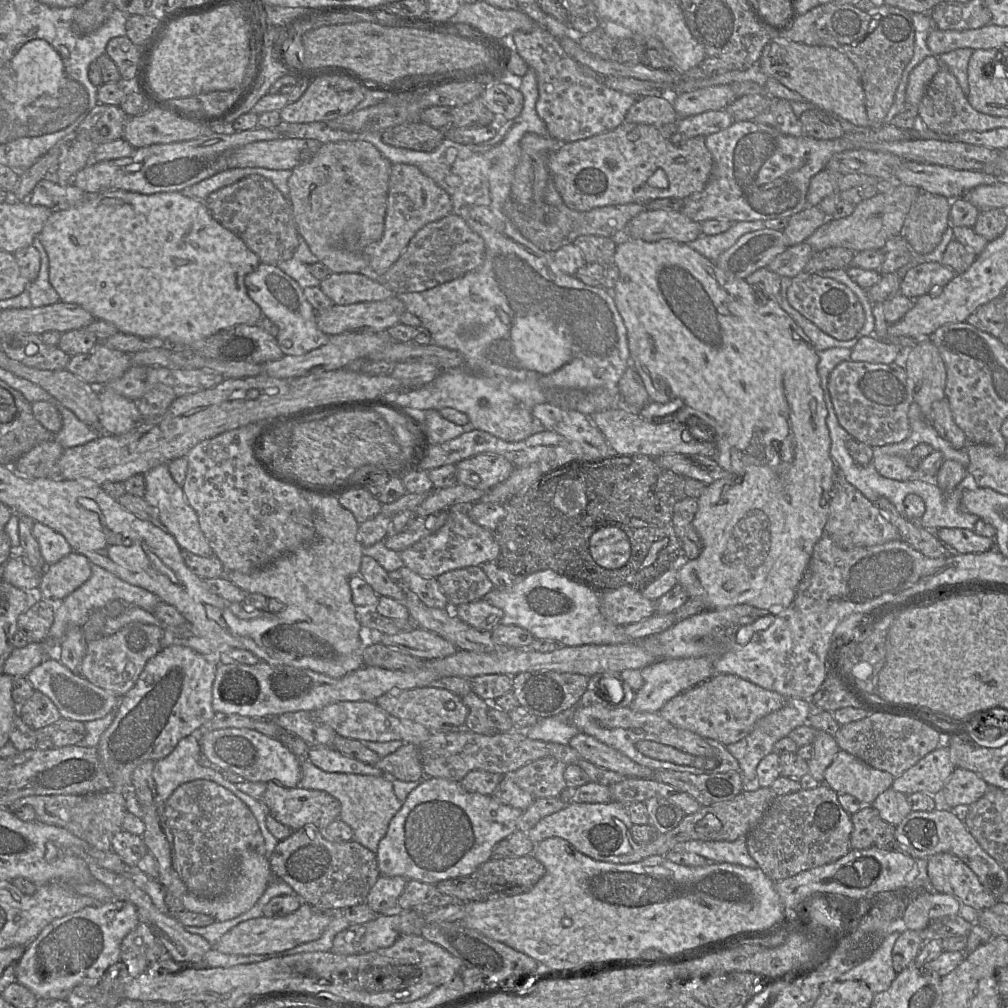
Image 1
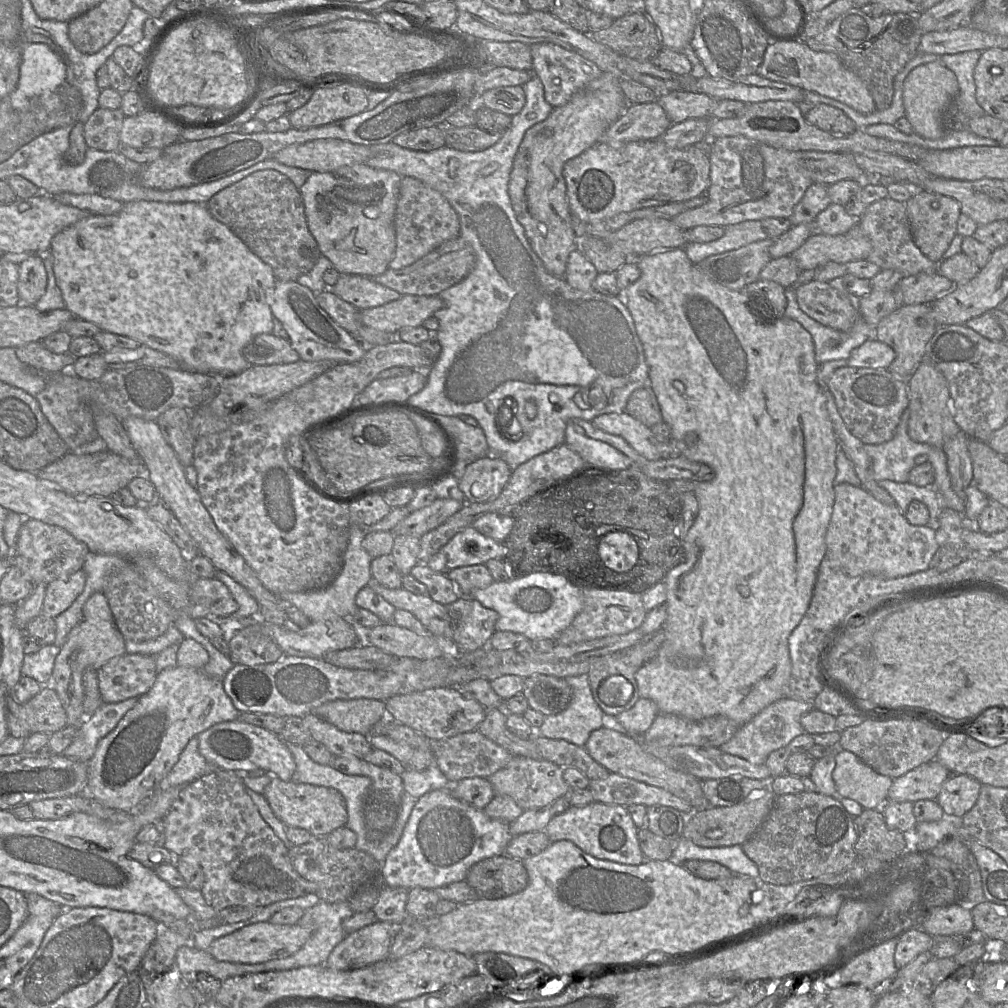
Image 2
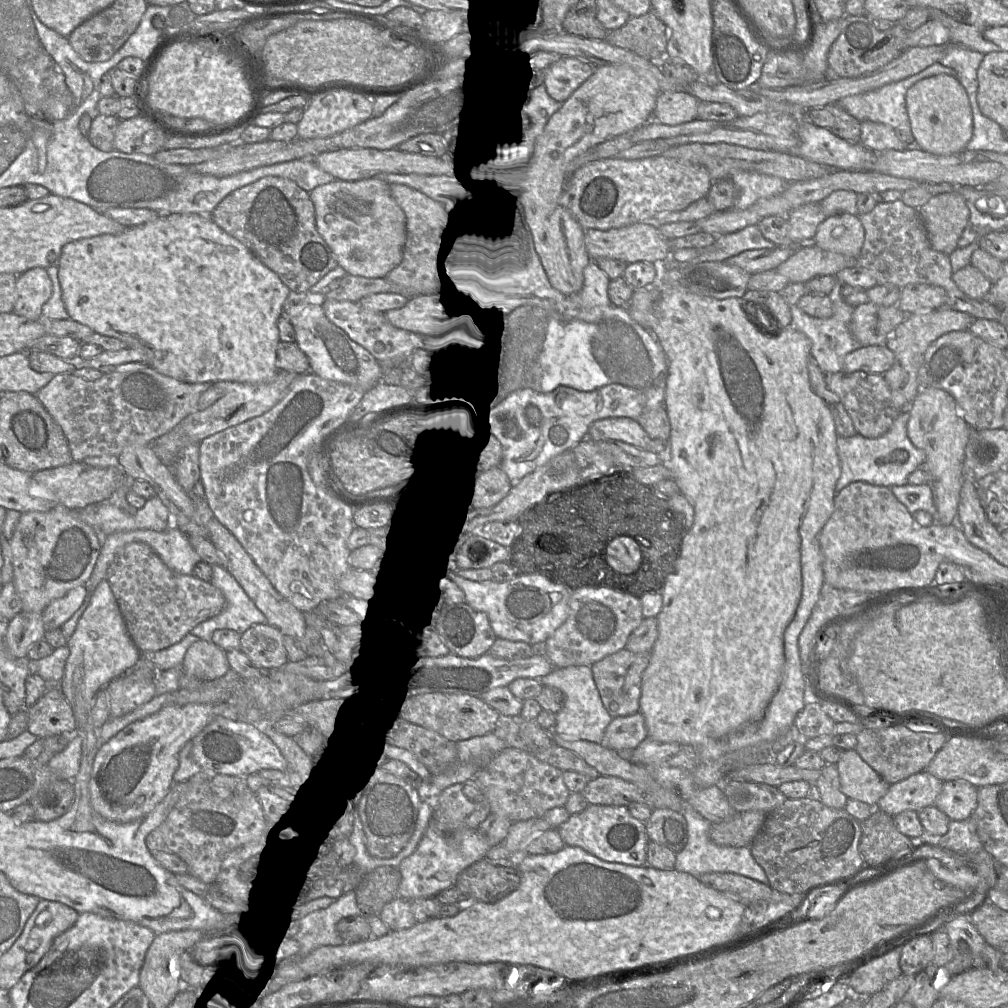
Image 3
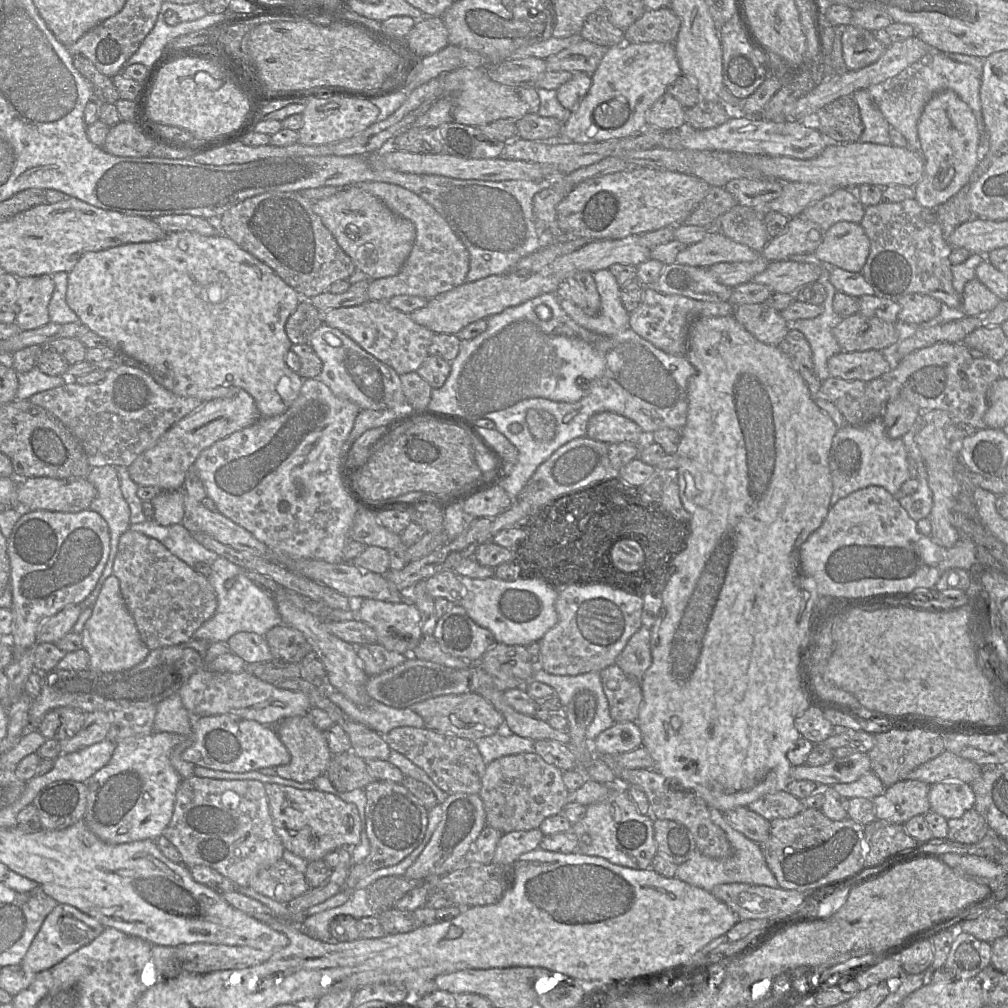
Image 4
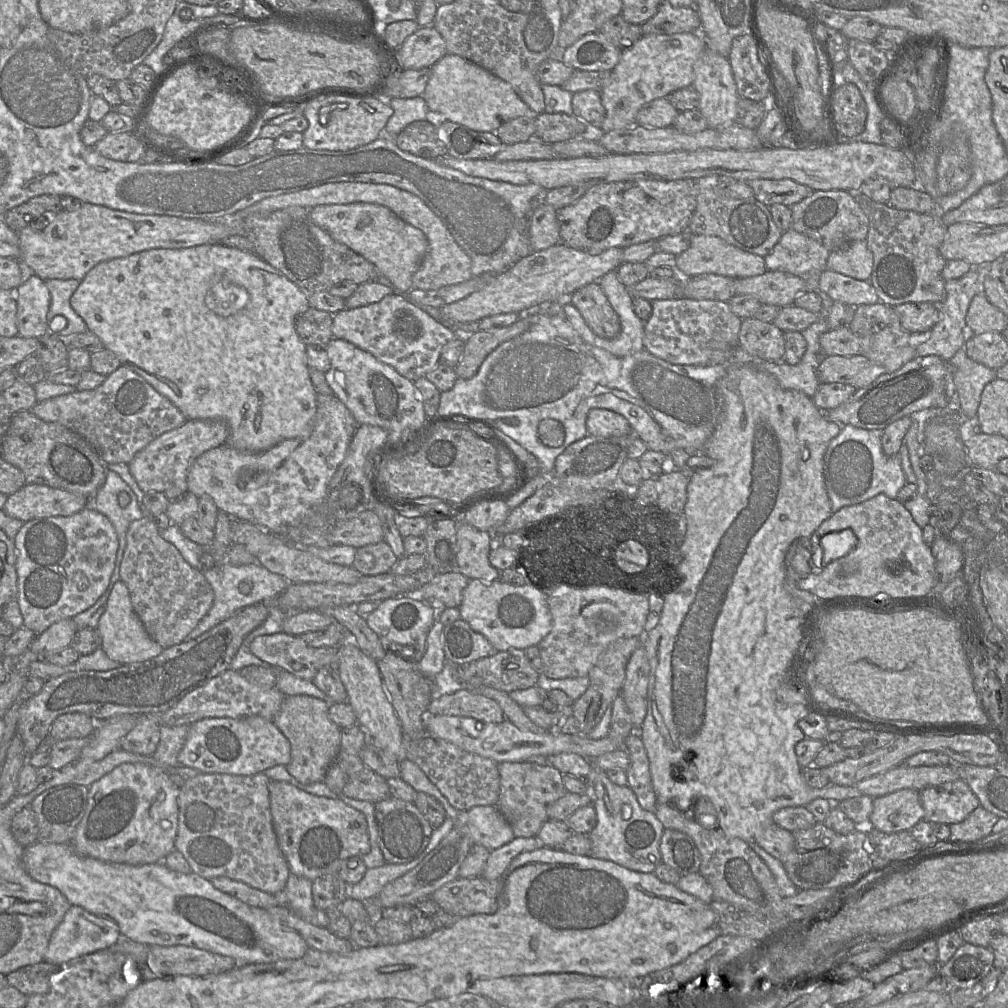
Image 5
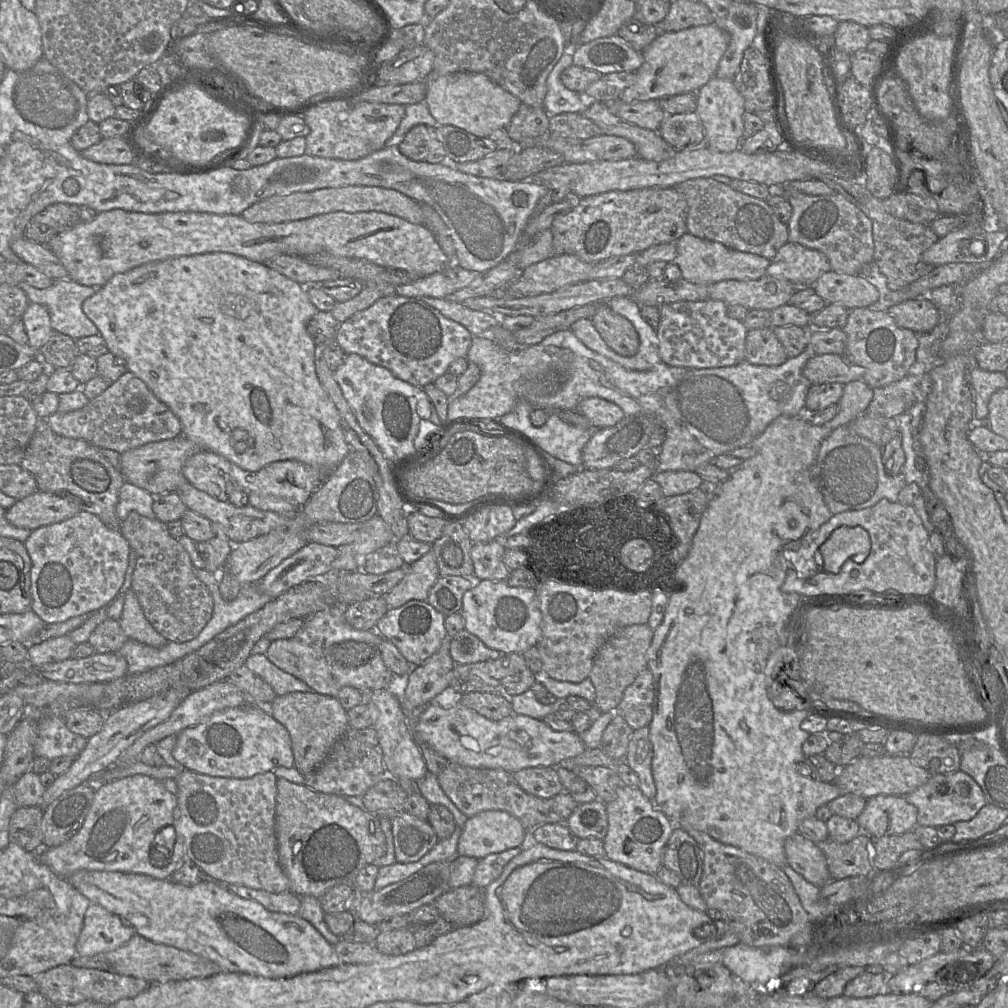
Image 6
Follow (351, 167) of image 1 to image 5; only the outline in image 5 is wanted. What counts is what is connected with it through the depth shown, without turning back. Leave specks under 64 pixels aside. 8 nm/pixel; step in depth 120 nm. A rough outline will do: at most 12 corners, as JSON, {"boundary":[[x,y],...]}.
{"boundary":[[318,205],[311,221],[406,294],[425,234],[385,206]]}

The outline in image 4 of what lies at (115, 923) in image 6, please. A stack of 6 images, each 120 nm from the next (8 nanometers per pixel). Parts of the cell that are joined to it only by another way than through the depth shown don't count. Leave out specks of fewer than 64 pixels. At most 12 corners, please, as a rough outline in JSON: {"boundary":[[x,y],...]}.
{"boundary":[[68,904],[45,918],[21,966],[49,969],[105,928]]}

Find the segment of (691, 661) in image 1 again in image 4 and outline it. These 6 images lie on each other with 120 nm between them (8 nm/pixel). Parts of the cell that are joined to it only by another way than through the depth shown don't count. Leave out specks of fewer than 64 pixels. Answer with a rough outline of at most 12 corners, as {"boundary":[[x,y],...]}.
{"boundary":[[635,722],[614,723],[589,743],[594,755],[642,746]]}

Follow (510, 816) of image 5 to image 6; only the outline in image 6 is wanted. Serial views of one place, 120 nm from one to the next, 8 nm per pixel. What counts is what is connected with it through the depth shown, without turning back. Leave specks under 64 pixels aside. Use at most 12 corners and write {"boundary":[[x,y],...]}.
{"boundary":[[556,767],[512,775],[522,790],[549,799],[564,791]]}

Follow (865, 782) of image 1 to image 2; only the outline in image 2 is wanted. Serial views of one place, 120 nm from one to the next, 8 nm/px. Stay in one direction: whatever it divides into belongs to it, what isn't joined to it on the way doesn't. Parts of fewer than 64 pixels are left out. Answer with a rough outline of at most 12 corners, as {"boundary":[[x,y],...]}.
{"boundary":[[838,749],[837,796],[881,809],[893,779]]}

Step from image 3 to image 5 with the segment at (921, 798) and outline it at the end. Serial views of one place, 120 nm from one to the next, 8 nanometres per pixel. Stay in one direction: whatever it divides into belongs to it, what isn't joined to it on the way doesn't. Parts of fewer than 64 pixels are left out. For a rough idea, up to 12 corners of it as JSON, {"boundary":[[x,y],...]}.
{"boundary":[[919,791],[873,799],[868,826],[909,831],[925,819]]}

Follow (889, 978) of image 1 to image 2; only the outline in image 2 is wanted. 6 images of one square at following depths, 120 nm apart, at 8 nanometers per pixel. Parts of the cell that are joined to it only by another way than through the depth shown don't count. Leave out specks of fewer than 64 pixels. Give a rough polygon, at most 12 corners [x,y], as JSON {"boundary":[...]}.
{"boundary":[[899,938],[880,942],[840,971],[840,985],[877,992],[897,973]]}

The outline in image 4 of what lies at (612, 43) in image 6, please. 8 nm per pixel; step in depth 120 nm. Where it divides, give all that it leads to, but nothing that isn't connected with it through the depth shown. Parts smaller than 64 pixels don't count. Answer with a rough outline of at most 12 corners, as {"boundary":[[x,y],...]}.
{"boundary":[[582,39],[545,59],[547,71],[593,74],[606,49]]}

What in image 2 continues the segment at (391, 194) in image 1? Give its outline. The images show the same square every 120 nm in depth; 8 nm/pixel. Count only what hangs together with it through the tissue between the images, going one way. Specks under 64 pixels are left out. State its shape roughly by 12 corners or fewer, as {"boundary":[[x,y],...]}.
{"boundary":[[401,178],[396,249],[405,268],[460,236],[449,201],[422,181]]}

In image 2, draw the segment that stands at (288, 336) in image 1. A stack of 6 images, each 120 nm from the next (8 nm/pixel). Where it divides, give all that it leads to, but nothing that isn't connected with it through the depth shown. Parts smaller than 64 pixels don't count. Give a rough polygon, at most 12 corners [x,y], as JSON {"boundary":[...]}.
{"boundary":[[277,281],[266,299],[301,359],[358,361],[366,345],[316,294]]}

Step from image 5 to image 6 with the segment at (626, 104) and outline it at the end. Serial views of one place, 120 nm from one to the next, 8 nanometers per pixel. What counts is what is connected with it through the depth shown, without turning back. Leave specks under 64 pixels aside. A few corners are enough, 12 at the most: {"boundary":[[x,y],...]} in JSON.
{"boundary":[[716,23],[660,32],[642,51],[632,103],[697,92],[729,41]]}

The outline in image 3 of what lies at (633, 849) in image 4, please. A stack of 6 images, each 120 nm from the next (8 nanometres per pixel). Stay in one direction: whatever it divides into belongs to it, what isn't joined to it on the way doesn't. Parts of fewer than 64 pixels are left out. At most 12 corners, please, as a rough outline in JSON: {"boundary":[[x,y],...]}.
{"boundary":[[590,805],[556,828],[607,862],[647,863],[646,825],[627,806]]}

